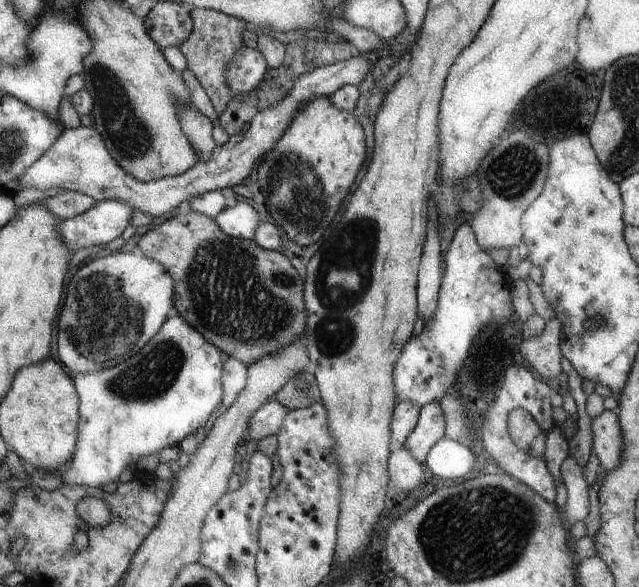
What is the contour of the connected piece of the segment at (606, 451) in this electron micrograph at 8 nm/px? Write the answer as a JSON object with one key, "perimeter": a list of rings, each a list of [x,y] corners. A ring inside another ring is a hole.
{"perimeter":[[[603,410],[598,417],[591,418],[594,450],[605,472],[613,470],[623,455],[623,433],[619,426],[617,411]]]}

